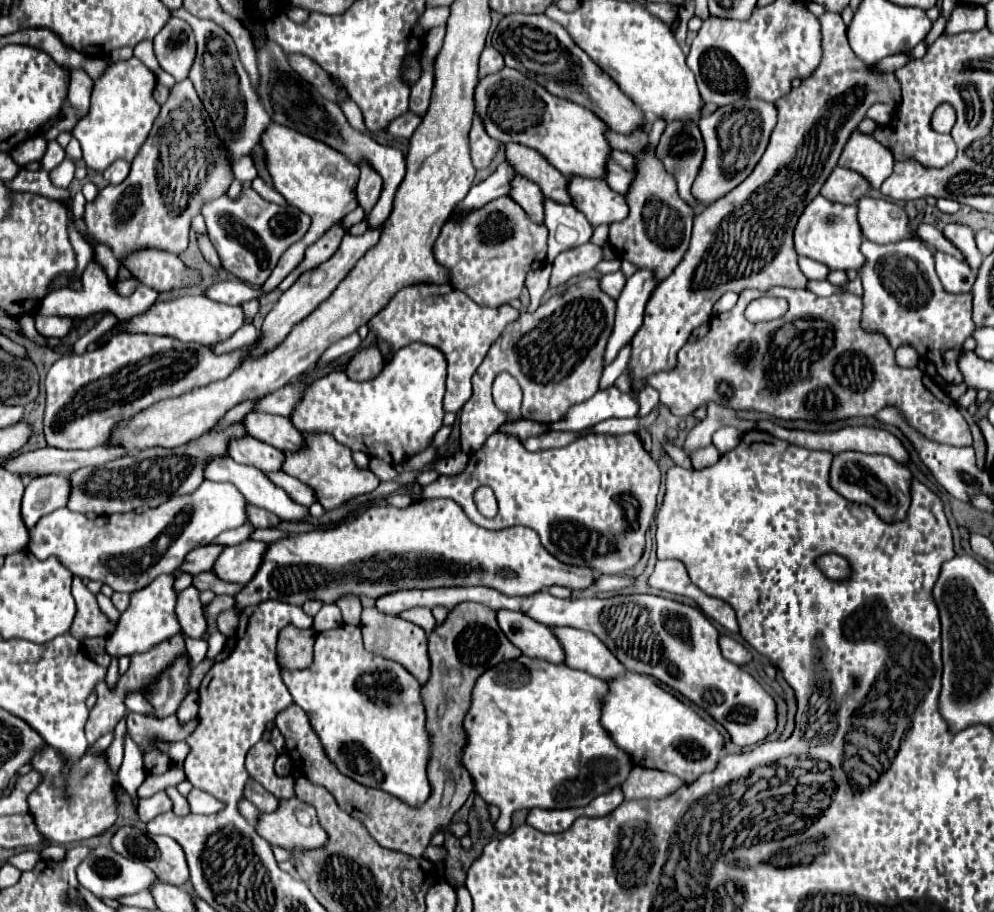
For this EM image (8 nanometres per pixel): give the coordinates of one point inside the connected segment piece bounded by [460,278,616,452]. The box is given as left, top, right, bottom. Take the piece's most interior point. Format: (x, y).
(555, 353)

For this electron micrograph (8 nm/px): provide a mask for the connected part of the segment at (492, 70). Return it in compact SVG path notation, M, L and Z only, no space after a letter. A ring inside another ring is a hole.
M486 46L482 56L480 56L480 66L478 66L478 82L482 78L486 78L488 74L496 74L504 68L504 58L500 56L500 52L494 46Z

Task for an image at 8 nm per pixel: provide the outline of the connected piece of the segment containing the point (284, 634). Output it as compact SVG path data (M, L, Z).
M289 625L278 636L276 660L286 670L304 669L313 662L314 630L300 630Z

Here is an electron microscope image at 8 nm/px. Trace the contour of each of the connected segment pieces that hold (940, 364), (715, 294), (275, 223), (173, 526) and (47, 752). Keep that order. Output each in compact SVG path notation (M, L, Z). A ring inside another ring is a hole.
M916 238L896 242L892 246L880 246L866 240L862 244L862 254L868 258L866 268L860 272L864 286L862 326L888 336L888 342L894 348L906 342L912 344L920 358L936 362L938 374L946 382L960 384L962 374L956 362L962 354L964 340L974 330L972 292L946 292L934 270L932 250Z
M820 20L820 26L822 26L824 58L816 68L816 74L804 80L800 88L794 88L790 90L790 94L776 100L774 106L778 110L778 124L770 136L770 144L764 156L760 158L752 174L736 186L736 190L730 190L726 196L718 198L716 202L700 210L700 214L694 218L692 242L684 260L674 270L674 274L668 276L664 282L660 282L652 292L646 304L644 324L632 338L632 354L628 362L628 372L632 376L632 382L644 380L662 370L674 370L678 364L676 362L678 350L686 344L690 332L710 318L714 302L724 292L728 290L742 292L746 288L768 290L770 286L776 286L776 284L788 286L788 288L808 286L808 278L804 278L804 274L800 272L798 252L794 248L796 222L802 216L804 208L812 202L812 198L820 194L820 188L836 168L844 142L850 138L852 130L858 128L868 108L876 102L898 108L902 98L900 82L892 72L876 72L872 66L864 64L862 60L844 60L844 44L840 44L840 28L826 28L826 20ZM644 348L652 350L652 362L648 368L642 368L638 362L640 352Z
M252 188L242 190L238 200L222 196L204 204L202 216L208 226L210 242L214 244L222 260L222 266L240 280L250 282L252 286L262 286L266 282L278 258L288 250L288 246L302 240L310 226L308 216L298 208L268 202Z
M204 480L192 494L170 498L142 514L126 512L88 520L84 514L60 508L40 518L40 522L30 530L28 552L40 560L58 556L72 574L108 584L116 592L132 594L148 586L152 578L178 570L190 550L212 544L212 540L222 532L246 524L246 508L248 502L236 486L212 480Z
M50 746L38 752L30 764L34 764L34 770L42 772L44 776L42 784L30 794L30 814L36 818L36 826L48 838L48 842L72 844L100 836L112 828L118 808L118 800L112 794L116 776L110 772L104 754L92 756L86 752L84 758L80 758L80 762L76 762L70 768L68 778L62 776L64 766L62 758L54 750L50 750ZM66 782L68 782L68 796L64 792Z

